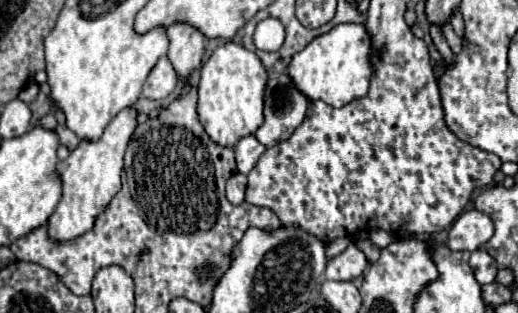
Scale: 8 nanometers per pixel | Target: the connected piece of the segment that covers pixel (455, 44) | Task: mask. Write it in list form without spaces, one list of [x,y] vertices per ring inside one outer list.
[[[446,23],[444,25],[446,27],[446,33],[444,33],[444,37],[446,37],[446,41],[448,41],[448,45],[450,45],[450,49],[452,49],[452,53],[460,53],[460,49],[462,49],[462,41],[460,41],[460,37],[454,33],[454,29],[452,29],[452,25],[450,23]]]

